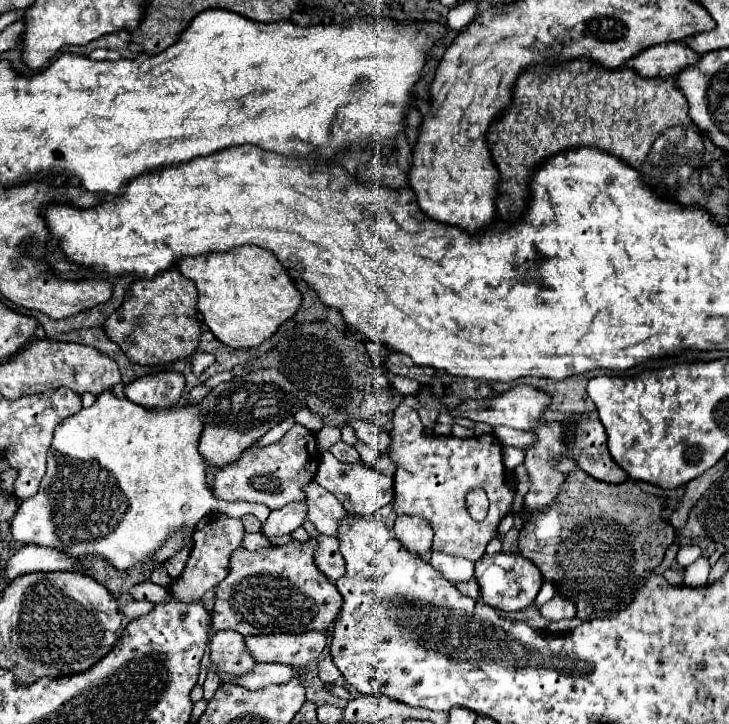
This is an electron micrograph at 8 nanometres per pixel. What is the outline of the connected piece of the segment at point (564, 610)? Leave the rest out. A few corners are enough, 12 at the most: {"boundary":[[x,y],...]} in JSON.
{"boundary":[[552,597],[540,615],[548,621],[572,619],[576,609],[564,597]]}

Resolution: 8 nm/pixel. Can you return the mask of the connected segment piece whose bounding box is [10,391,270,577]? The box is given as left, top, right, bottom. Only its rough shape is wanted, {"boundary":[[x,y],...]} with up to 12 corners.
{"boundary":[[112,391],[64,419],[14,543],[128,571],[214,497],[196,405]]}

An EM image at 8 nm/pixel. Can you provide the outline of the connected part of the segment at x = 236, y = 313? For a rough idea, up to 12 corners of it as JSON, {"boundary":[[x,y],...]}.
{"boundary":[[274,253],[182,257],[232,349],[268,341],[302,293]]}

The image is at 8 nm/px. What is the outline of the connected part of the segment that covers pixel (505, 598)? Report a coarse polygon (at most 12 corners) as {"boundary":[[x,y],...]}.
{"boundary":[[522,555],[476,561],[486,605],[512,613],[536,599],[542,575]]}

